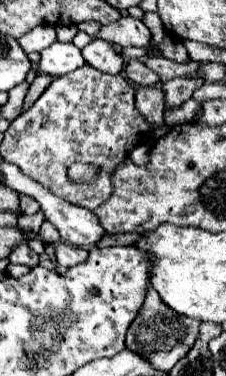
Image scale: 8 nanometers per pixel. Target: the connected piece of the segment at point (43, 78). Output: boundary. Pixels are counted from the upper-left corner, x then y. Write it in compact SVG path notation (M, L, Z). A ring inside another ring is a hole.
M39 73L37 77L35 77L35 81L31 83L31 87L29 87L29 91L27 91L27 97L25 97L25 105L23 105L23 111L25 109L29 109L41 95L43 95L43 91L47 89L47 85L53 81L53 77L49 77L49 75L45 75L45 73Z

